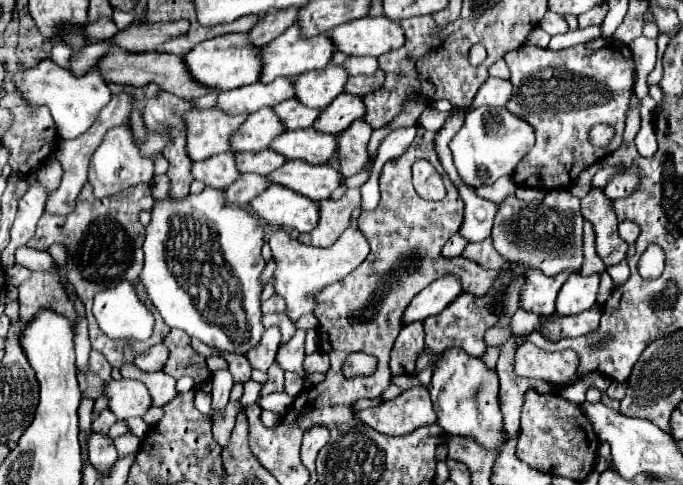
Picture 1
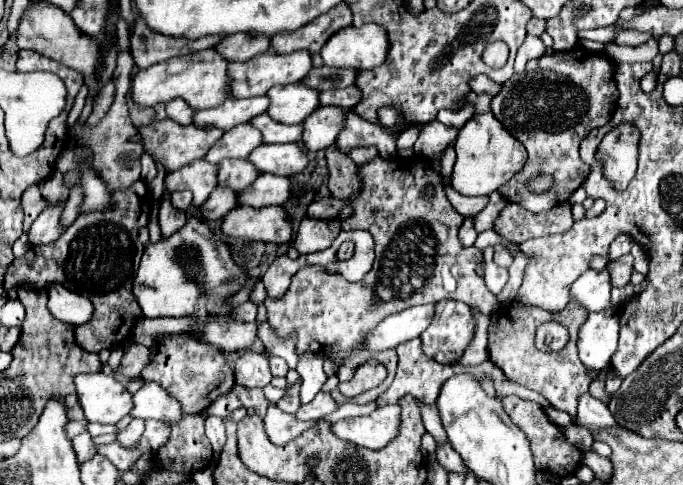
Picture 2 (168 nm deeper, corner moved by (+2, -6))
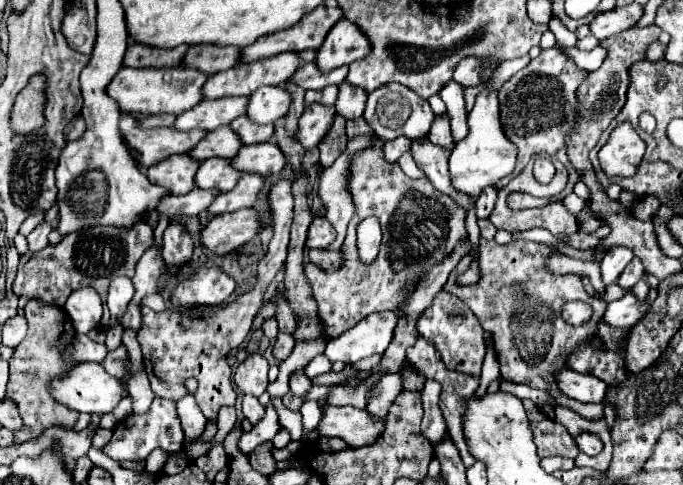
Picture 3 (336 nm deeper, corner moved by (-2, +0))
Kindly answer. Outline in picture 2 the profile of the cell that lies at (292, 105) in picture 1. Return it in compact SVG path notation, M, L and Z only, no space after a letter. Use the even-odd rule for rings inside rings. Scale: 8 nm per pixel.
M260 114L250 120L254 128L262 132L262 142L264 144L286 144L286 142L298 142L302 136L302 126L286 126L286 124L276 124L274 120L268 120L268 116Z

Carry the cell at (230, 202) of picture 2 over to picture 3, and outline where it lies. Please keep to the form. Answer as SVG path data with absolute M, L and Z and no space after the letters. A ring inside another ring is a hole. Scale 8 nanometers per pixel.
M192 190L186 196L168 196L158 204L158 212L168 218L174 216L198 216L208 210L208 204L220 194L220 190Z

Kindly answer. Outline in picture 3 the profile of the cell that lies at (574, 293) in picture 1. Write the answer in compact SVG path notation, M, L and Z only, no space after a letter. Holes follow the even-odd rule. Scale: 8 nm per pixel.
M614 246L612 250L608 250L600 262L600 272L602 272L602 282L614 284L618 280L618 276L622 274L622 270L630 264L630 260L634 258L632 250L628 250L626 246Z

